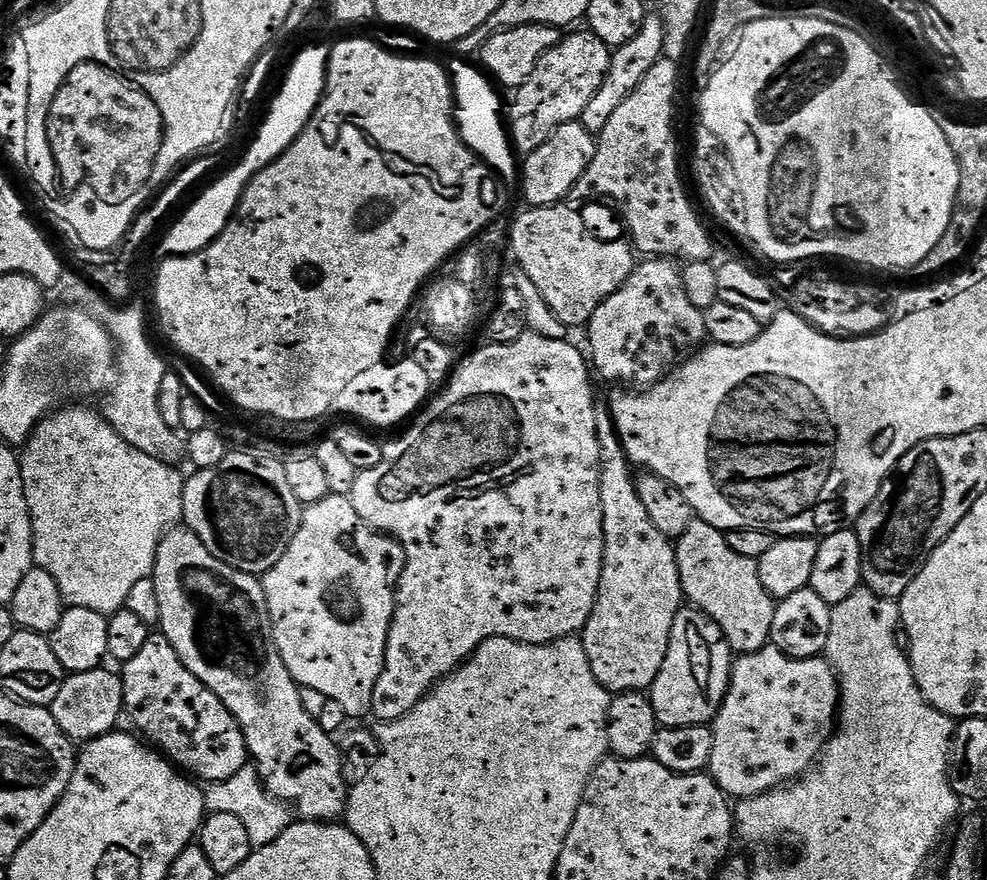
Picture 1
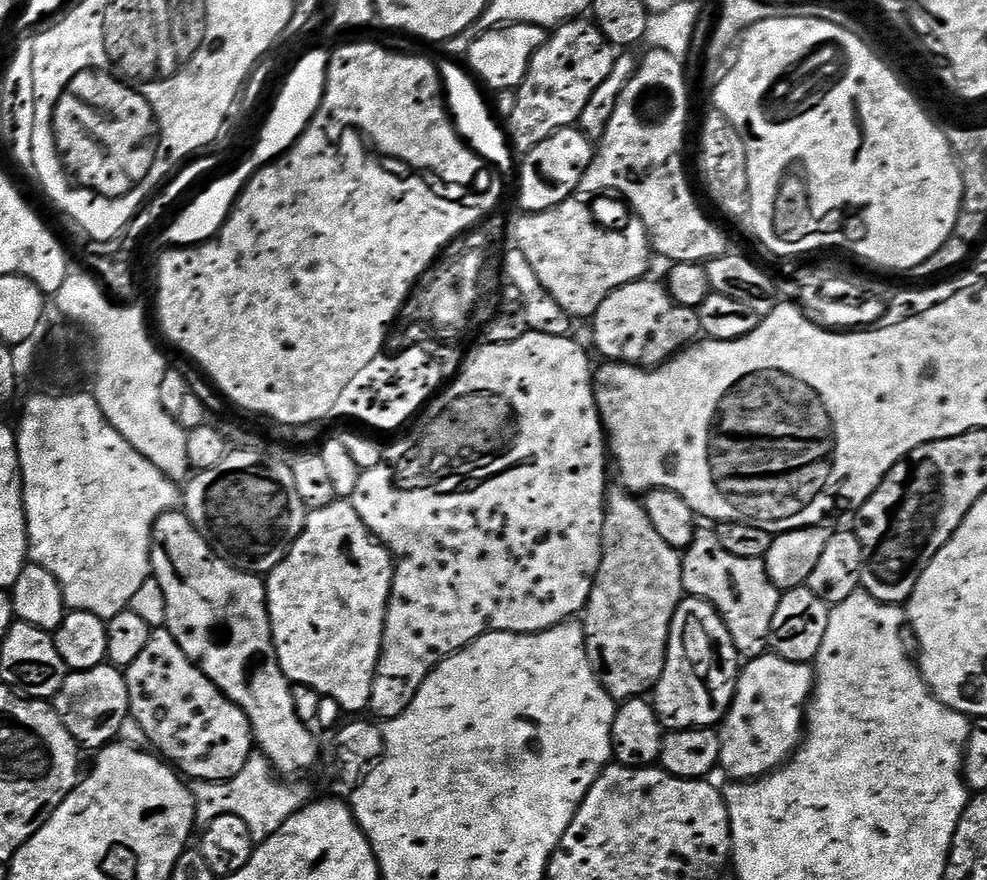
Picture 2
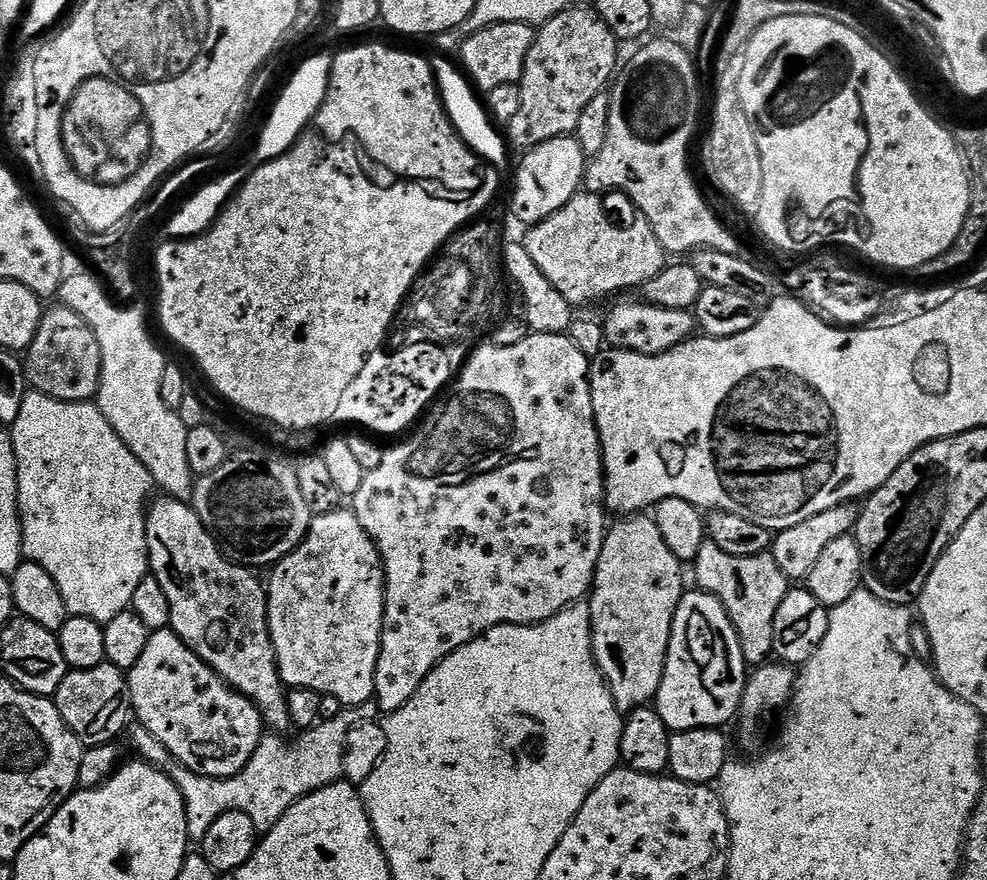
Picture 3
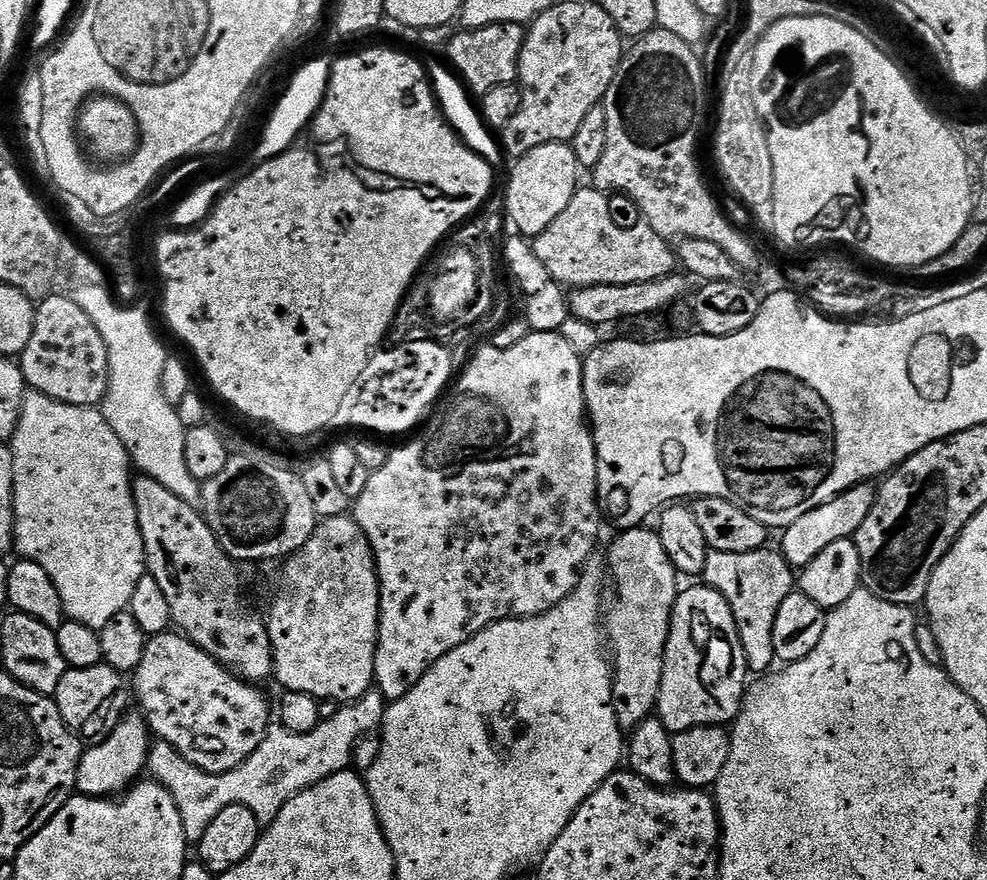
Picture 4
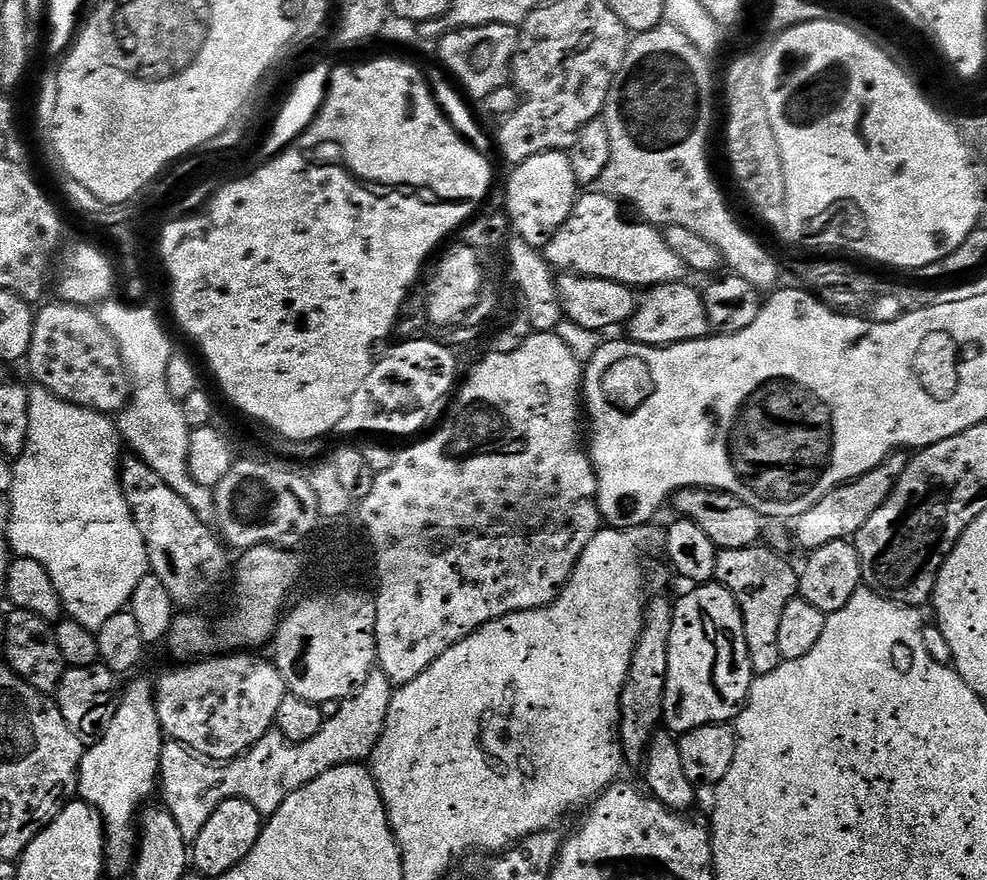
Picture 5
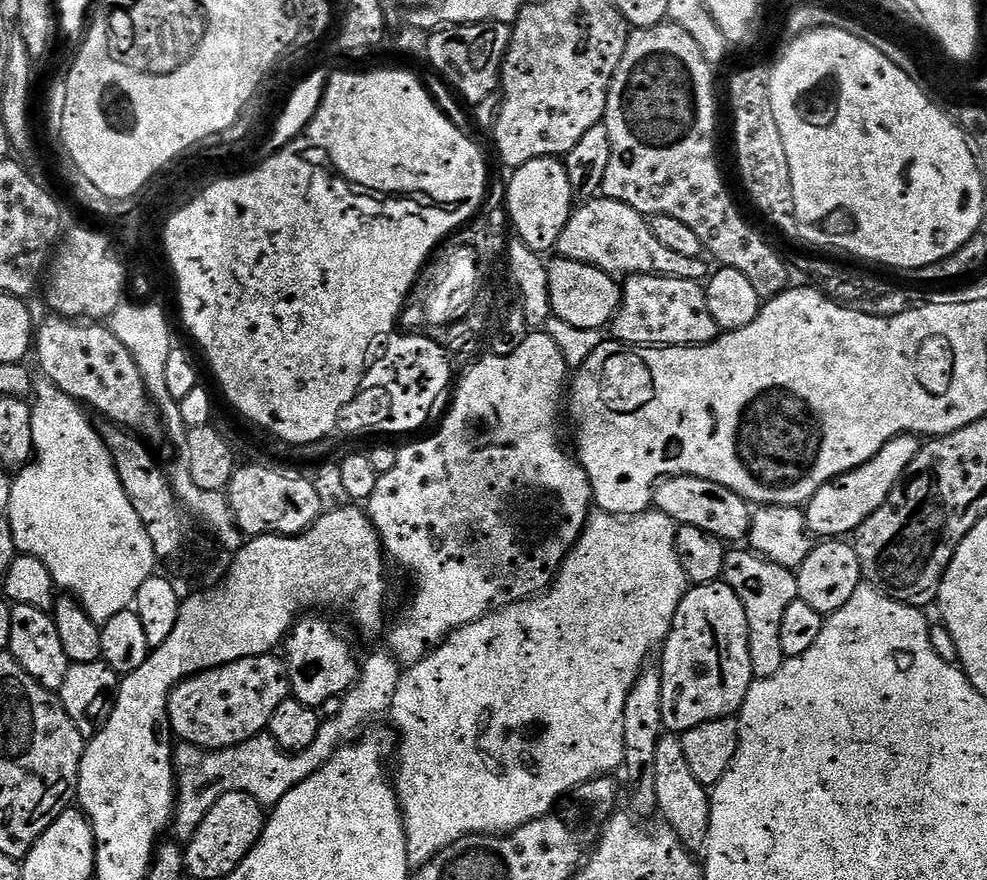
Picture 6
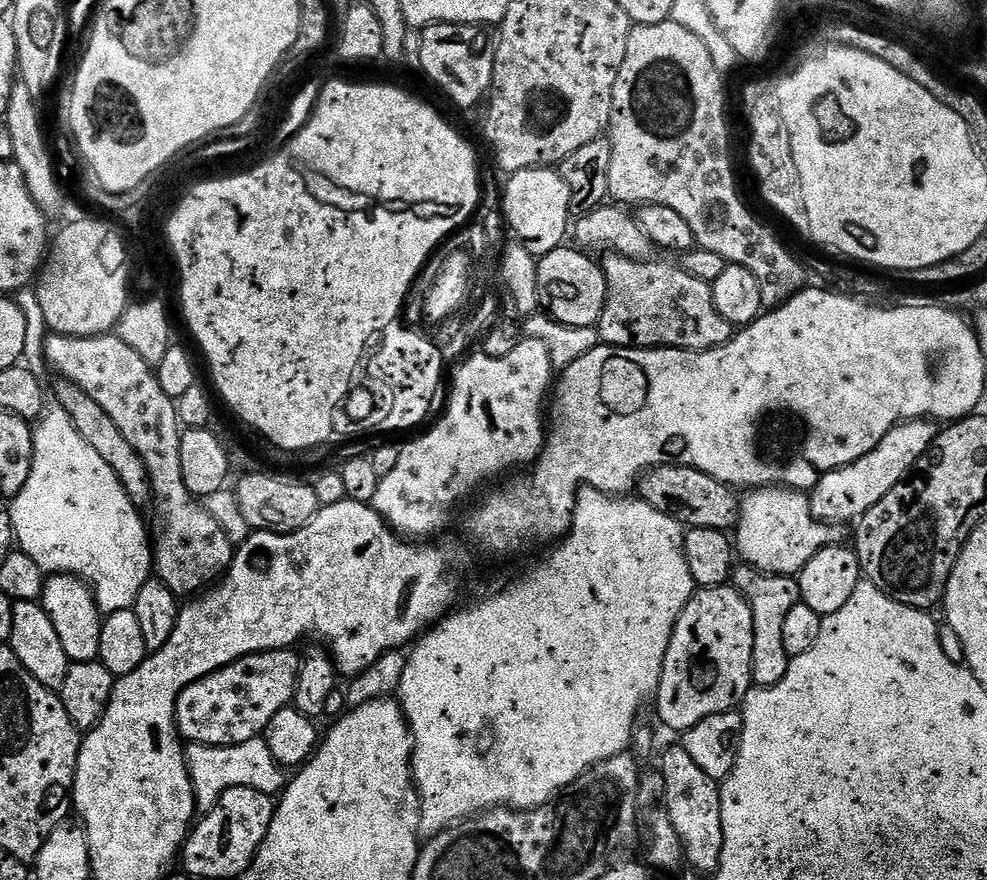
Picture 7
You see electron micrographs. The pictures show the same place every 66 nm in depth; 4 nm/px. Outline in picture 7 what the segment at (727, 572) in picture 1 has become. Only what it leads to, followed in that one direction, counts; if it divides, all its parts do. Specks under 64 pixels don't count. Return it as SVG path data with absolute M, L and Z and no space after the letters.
M737 563L732 569L731 587L744 595L754 618L754 654L752 655L752 682L756 688L769 688L786 678L789 657L782 639L786 614L800 603L800 581L790 576L775 576L763 572L753 564Z

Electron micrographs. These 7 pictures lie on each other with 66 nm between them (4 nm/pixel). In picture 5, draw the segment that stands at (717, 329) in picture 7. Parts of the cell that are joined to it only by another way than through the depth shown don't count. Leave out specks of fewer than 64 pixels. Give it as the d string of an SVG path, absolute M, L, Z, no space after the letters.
M691 283L659 284L647 289L639 297L636 312L626 325L627 339L634 344L645 344L651 348L665 348L691 340L703 340L710 329L706 318L704 297L691 288Z

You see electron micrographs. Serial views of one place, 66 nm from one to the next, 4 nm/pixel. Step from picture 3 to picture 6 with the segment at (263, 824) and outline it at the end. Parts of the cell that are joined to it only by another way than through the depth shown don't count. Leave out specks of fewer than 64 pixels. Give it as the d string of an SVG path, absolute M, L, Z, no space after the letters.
M387 650L374 652L365 661L363 659L355 683L342 696L341 711L333 718L321 721L314 742L310 742L310 746L301 752L283 752L278 742L274 742L274 738L267 734L250 738L233 748L215 750L177 743L172 754L172 764L176 768L176 811L170 825L171 831L176 831L175 839L180 842L192 840L202 818L206 818L222 794L245 792L265 806L282 802L282 798L286 798L294 786L306 782L306 778L317 772L337 749L354 740L370 722L370 718L391 711L401 671L402 666Z

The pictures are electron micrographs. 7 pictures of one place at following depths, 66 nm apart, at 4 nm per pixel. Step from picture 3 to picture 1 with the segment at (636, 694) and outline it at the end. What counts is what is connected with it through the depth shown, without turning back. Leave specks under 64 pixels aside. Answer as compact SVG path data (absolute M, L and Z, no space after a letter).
M597 415L600 489L604 515L604 565L594 610L582 639L594 678L610 694L647 693L666 662L674 618L685 607L684 587L673 541L650 522L638 498L634 465L624 453L611 415Z

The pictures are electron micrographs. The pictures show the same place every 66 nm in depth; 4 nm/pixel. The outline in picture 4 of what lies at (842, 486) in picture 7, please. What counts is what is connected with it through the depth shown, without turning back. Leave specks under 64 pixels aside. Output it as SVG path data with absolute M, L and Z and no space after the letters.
M871 483L854 486L841 496L836 496L830 502L810 510L810 514L802 514L802 518L798 518L798 522L789 524L787 528L783 529L781 536L784 537L778 544L778 550L784 555L788 565L793 570L802 569L810 562L814 562L814 558L818 558L818 554L822 554L822 550L826 550L826 546L831 546L833 542L853 539L858 526L862 526L862 522L866 522L866 514L870 514L870 510L874 510L877 489L872 487Z

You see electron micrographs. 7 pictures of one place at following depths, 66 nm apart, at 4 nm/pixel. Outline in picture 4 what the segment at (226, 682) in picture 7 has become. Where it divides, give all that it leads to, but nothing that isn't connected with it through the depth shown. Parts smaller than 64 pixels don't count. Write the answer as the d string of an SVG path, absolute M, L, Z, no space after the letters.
M171 631L148 637L148 645L142 654L142 662L138 662L134 679L134 700L140 703L139 711L148 724L151 735L157 740L170 742L186 762L198 766L207 772L222 774L226 770L234 770L234 766L242 766L267 734L268 700L259 692L255 683L241 680L239 676L223 668L210 654L206 654L198 645L179 635L172 636Z

